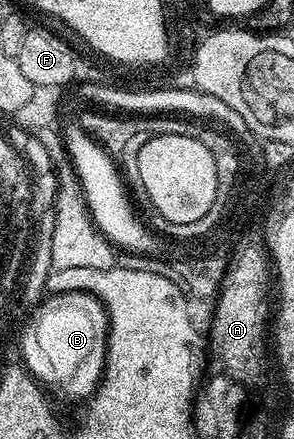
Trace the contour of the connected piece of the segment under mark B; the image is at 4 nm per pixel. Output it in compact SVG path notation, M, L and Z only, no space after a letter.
M62 291L59 295L47 295L48 308L43 314L39 335L36 332L26 333L27 350L23 361L31 368L31 374L44 388L56 391L67 399L86 401L94 395L103 378L103 367L107 363L107 310L96 295L87 291Z

